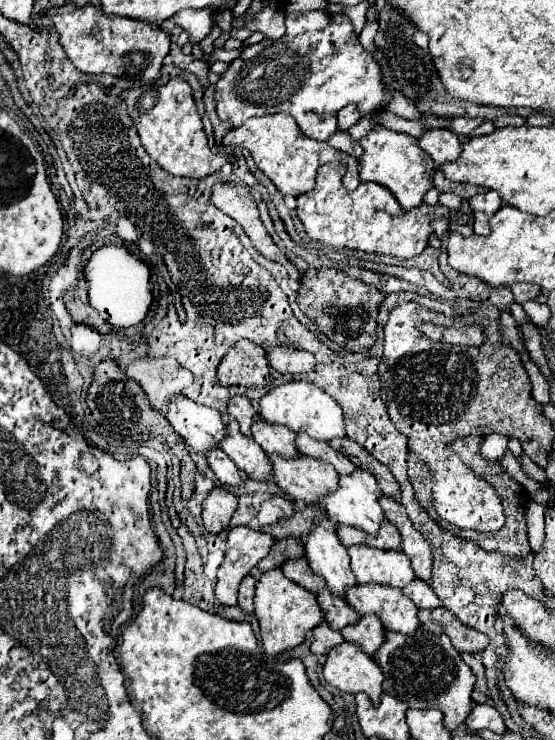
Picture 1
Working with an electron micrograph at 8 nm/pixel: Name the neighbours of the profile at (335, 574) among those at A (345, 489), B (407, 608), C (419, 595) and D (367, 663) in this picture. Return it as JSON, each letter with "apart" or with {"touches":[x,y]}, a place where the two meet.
{"A":{"touches":[329,517]},"B":{"touches":[348,588]},"C":"apart","D":"apart"}

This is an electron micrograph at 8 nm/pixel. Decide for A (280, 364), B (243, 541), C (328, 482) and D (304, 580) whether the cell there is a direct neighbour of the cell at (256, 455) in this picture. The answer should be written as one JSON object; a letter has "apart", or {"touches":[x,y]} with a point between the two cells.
{"A":"apart","B":"apart","C":{"touches":[270,467]},"D":"apart"}

